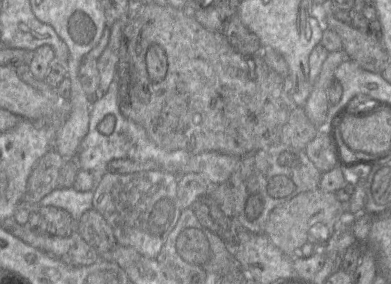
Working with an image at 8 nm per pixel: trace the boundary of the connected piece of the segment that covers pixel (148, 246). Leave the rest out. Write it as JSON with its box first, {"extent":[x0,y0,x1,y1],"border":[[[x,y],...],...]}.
{"extent":[92,170,182,259],"border":[[[163,170],[141,171],[129,174],[106,172],[94,189],[92,206],[112,228],[118,244],[131,247],[141,255],[155,259],[169,233],[177,224],[182,212],[177,199],[178,178],[176,175]]]}

